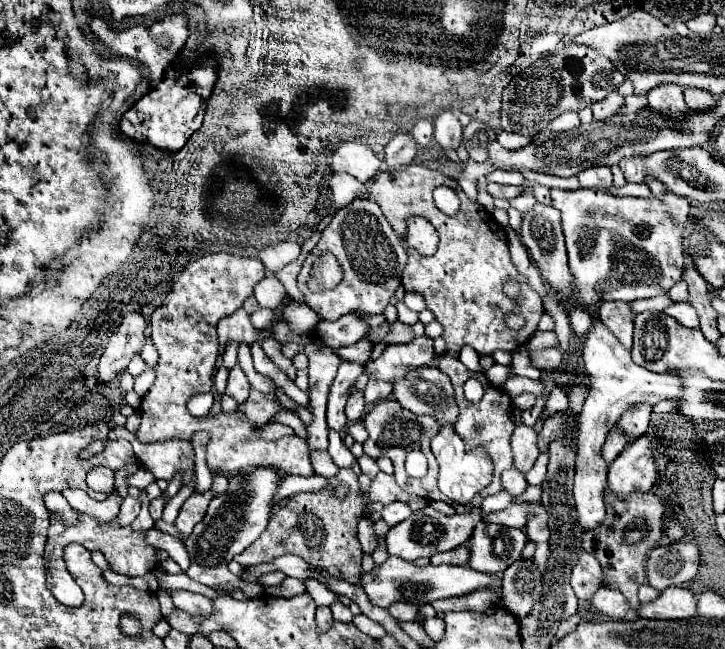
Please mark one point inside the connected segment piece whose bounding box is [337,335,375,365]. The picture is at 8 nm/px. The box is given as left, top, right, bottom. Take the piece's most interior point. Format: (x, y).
(361, 351)

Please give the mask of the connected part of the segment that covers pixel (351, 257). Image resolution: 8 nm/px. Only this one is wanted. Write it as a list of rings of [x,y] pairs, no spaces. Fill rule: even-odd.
[[[353,201],[347,207],[341,207],[331,223],[323,229],[317,245],[309,251],[303,269],[297,277],[297,287],[305,297],[305,303],[319,315],[319,319],[325,321],[335,321],[345,313],[353,313],[353,311],[365,311],[365,313],[383,313],[385,307],[389,305],[389,299],[395,295],[397,287],[401,285],[401,271],[407,263],[407,253],[405,253],[405,245],[403,239],[399,239],[395,235],[395,231],[391,229],[391,225],[387,223],[387,219],[383,217],[379,205],[375,205],[373,201]],[[323,251],[333,251],[335,257],[339,259],[341,267],[343,267],[343,281],[325,293],[311,293],[307,289],[307,281],[311,275],[311,267],[313,261],[317,257],[317,253]]]

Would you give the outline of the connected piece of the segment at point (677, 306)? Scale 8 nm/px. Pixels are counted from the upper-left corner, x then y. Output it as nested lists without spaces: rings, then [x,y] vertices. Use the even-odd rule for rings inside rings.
[[[671,303],[665,309],[665,313],[671,315],[671,317],[675,317],[685,327],[697,327],[699,325],[699,318],[695,307],[689,305],[689,303]]]

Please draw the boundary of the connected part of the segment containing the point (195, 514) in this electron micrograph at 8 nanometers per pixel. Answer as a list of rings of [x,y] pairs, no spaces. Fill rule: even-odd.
[[[209,489],[205,493],[197,493],[197,491],[191,493],[191,497],[183,503],[179,517],[175,519],[175,527],[183,533],[183,537],[189,537],[193,527],[203,519],[211,499],[213,499],[213,491]]]

